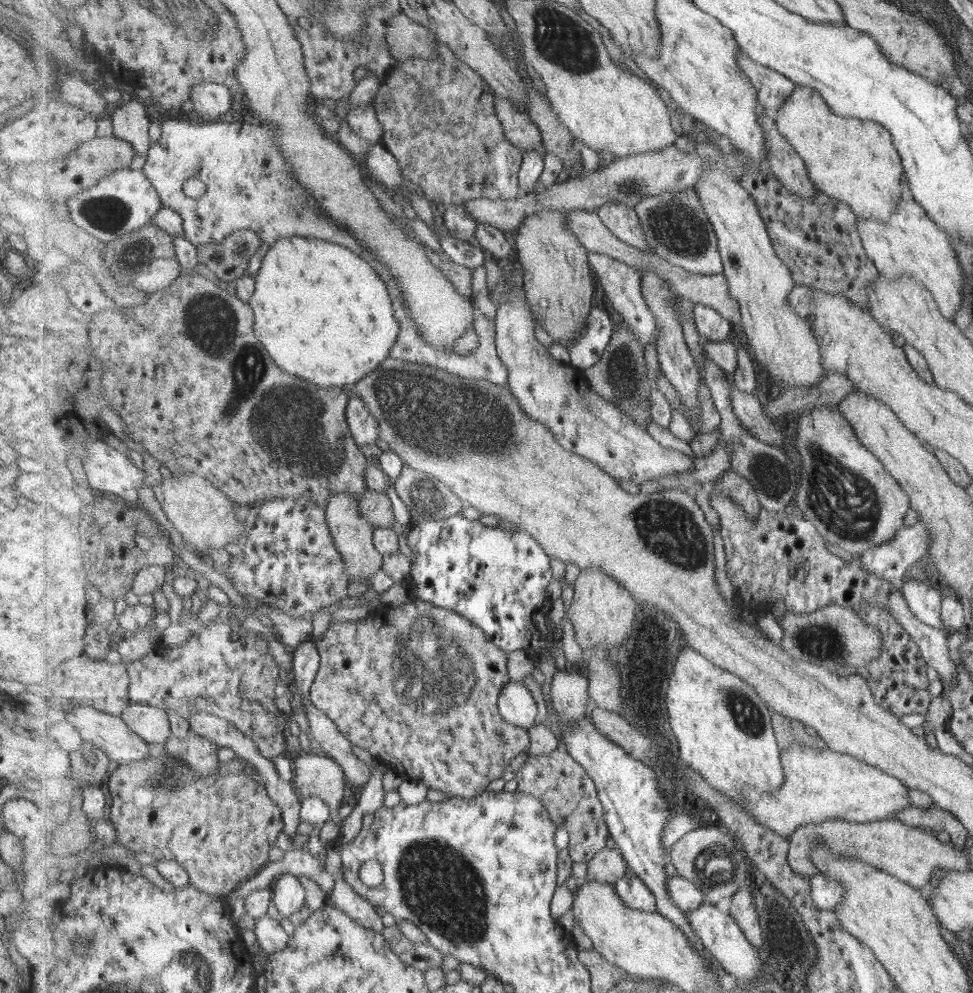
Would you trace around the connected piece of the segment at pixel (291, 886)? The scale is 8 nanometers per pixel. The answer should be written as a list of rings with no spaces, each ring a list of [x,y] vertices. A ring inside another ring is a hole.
[[[285,874],[276,882],[274,888],[274,904],[281,916],[288,917],[301,910],[305,904],[305,888],[299,878],[293,874]]]

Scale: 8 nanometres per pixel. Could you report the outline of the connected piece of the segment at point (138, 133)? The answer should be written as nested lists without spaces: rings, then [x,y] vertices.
[[[125,98],[121,107],[110,116],[113,136],[129,141],[136,154],[145,154],[149,150],[149,116],[141,101]]]

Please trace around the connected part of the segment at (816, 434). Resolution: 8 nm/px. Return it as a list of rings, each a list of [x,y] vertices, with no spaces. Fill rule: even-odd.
[[[840,403],[816,406],[810,412],[803,411],[796,423],[796,449],[802,458],[796,492],[798,514],[811,521],[829,543],[846,550],[853,557],[893,538],[904,526],[903,518],[910,509],[909,498],[894,477],[883,468],[883,461],[863,445],[850,420],[841,412]]]

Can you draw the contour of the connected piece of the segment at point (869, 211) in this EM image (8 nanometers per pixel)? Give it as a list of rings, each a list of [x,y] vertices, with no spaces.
[[[799,84],[785,104],[779,107],[775,117],[779,132],[805,161],[809,176],[820,192],[851,205],[859,219],[889,220],[890,212],[894,211],[901,199],[899,177],[905,174],[905,168],[890,139],[890,133],[882,124],[855,117],[843,118],[832,110],[816,88]]]

